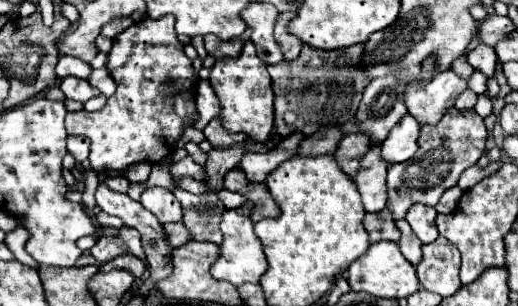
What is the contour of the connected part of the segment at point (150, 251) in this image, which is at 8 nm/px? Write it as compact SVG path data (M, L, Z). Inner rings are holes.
M105 183L97 187L95 199L97 199L97 205L99 205L105 213L117 215L119 219L123 219L123 223L125 223L127 227L133 227L133 229L137 229L137 231L141 233L141 245L143 245L143 249L145 249L147 265L149 265L149 281L151 281L151 283L157 283L159 279L165 279L167 275L171 275L171 251L173 251L173 247L169 245L167 233L165 233L163 225L155 219L155 215L151 215L139 201L133 201L129 195L111 191Z

